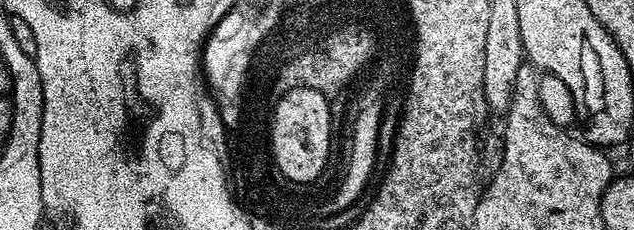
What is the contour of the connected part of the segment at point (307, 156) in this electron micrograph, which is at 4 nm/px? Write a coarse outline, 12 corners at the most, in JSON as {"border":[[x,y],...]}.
{"border":[[307,87],[271,109],[274,163],[309,185],[329,161],[328,96]]}

